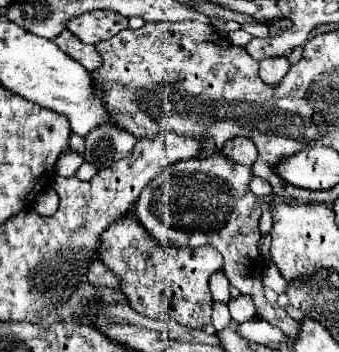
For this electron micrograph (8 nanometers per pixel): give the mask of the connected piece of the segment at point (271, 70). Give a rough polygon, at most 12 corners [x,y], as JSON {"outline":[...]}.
{"outline":[[288,59],[260,63],[260,79],[278,85],[288,69]]}

